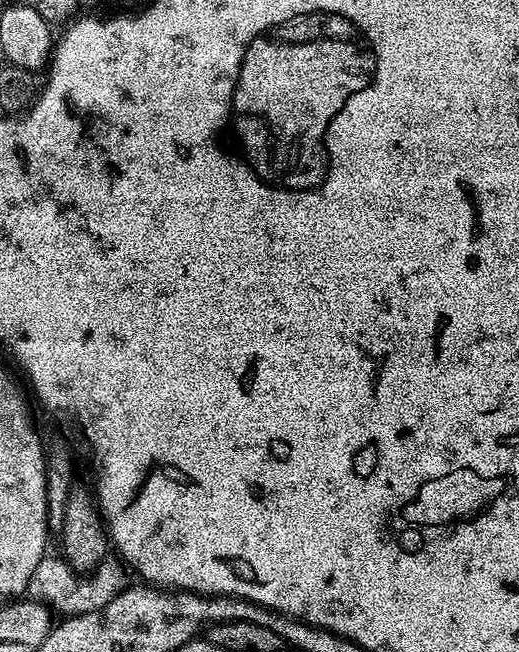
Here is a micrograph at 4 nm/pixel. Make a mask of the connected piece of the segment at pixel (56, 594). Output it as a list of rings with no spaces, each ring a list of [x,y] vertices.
[[[45,554],[38,562],[28,583],[27,595],[32,598],[39,597],[53,613],[61,612],[59,614],[61,617],[67,618],[82,612],[98,610],[102,606],[106,606],[106,602],[113,600],[119,592],[123,592],[125,588],[129,587],[129,573],[119,559],[106,558],[97,566],[96,571],[79,576],[70,567],[67,560],[59,555],[56,556]]]

